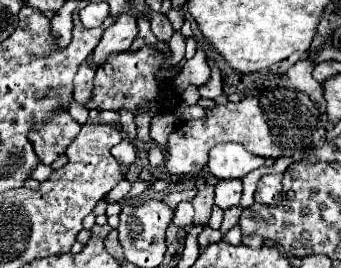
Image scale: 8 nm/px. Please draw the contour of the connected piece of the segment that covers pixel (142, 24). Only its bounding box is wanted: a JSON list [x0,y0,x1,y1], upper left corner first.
[130,16,158,52]

